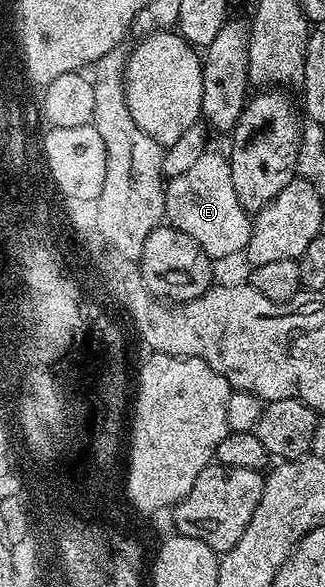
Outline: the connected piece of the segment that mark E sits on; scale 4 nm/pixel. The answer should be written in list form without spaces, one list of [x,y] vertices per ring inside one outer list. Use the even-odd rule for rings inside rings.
[[[205,153],[185,173],[172,175],[166,180],[163,192],[163,214],[170,226],[193,237],[197,245],[212,260],[227,259],[230,255],[246,252],[251,236],[252,216],[237,201],[233,189],[230,162],[219,155]]]

